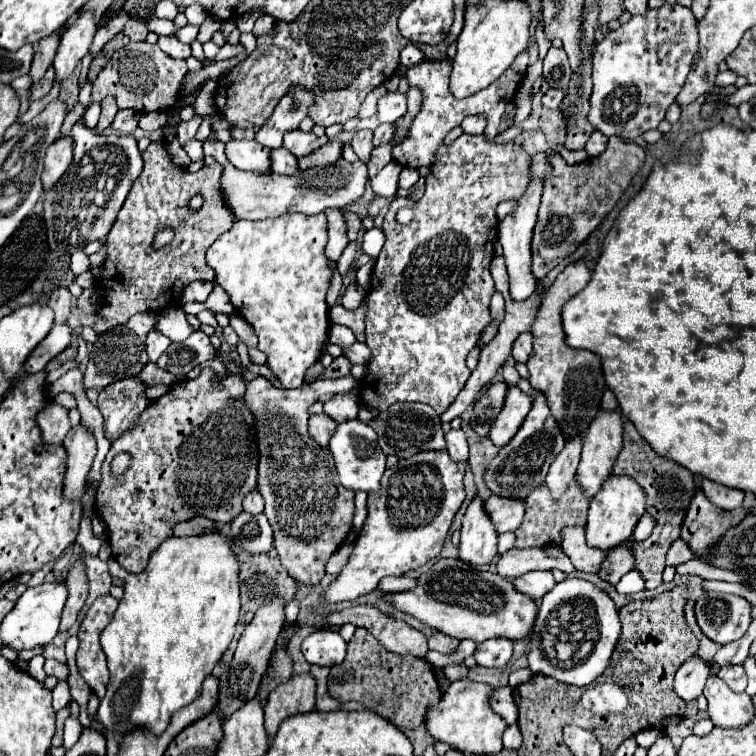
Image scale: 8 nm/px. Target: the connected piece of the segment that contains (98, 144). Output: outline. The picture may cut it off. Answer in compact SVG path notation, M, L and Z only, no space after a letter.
M83 120L73 126L71 136L75 140L71 168L67 168L53 188L43 192L47 246L49 252L57 254L73 254L95 240L105 240L135 178L143 170L141 152L133 136L95 134L85 128Z

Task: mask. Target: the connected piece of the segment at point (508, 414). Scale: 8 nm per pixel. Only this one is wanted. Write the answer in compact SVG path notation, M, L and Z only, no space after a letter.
M509 386L505 404L503 404L499 416L493 420L491 432L489 432L489 438L497 448L507 444L507 440L511 440L511 436L515 436L515 432L519 430L519 424L523 424L521 422L523 416L527 416L527 412L531 410L531 402L533 402L533 398L529 394L521 392L517 386Z

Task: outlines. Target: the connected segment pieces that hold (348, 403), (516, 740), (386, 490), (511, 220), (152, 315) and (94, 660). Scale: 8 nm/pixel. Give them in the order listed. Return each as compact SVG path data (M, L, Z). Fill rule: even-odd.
M345 392L345 394L335 394L331 396L325 404L323 404L323 412L333 418L337 424L345 422L345 420L355 420L357 412L359 412L359 404L357 404L357 396L353 392Z
M513 724L513 726L509 726L509 728L505 730L505 734L503 734L503 746L517 750L519 744L521 744L521 732L519 732L519 728Z
M445 450L419 452L387 468L381 490L369 492L367 520L355 540L347 564L337 578L321 592L327 604L355 600L377 588L383 576L403 576L439 556L451 522L465 500L463 474L467 462L455 462Z
M531 180L527 186L527 192L517 200L517 208L499 222L499 244L507 260L509 292L511 300L515 302L523 302L535 292L535 278L531 276L531 232L537 220L541 194L543 194L543 180Z
M145 312L139 316L133 316L127 324L121 324L119 328L113 328L111 332L105 332L97 338L97 342L91 348L87 370L85 370L85 388L105 388L117 380L137 376L141 368L149 362L145 352L145 336L157 322L157 312Z
M99 596L93 606L87 610L81 626L79 626L79 650L77 650L77 670L81 678L89 684L89 688L97 694L99 700L105 696L105 688L109 682L109 668L105 662L105 654L99 644L99 636L103 628L111 622L113 612L117 610L117 600L113 596Z

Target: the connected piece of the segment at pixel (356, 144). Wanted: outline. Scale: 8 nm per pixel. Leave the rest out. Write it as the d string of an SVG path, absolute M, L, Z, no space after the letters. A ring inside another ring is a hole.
M359 130L359 132L355 132L355 136L351 140L351 148L355 150L355 154L359 156L361 162L367 162L371 156L371 150L373 150L371 138L373 138L371 130Z

